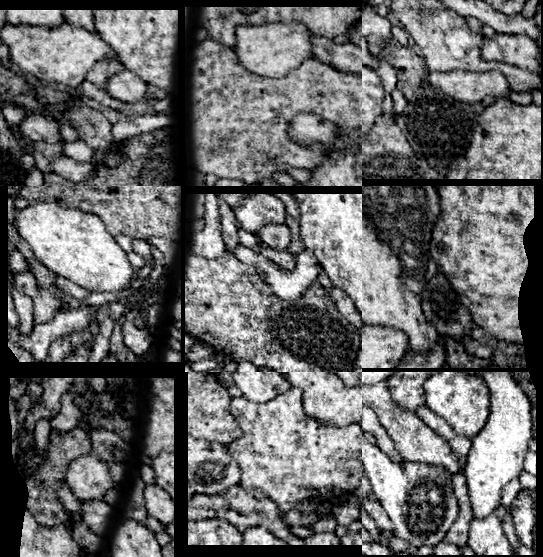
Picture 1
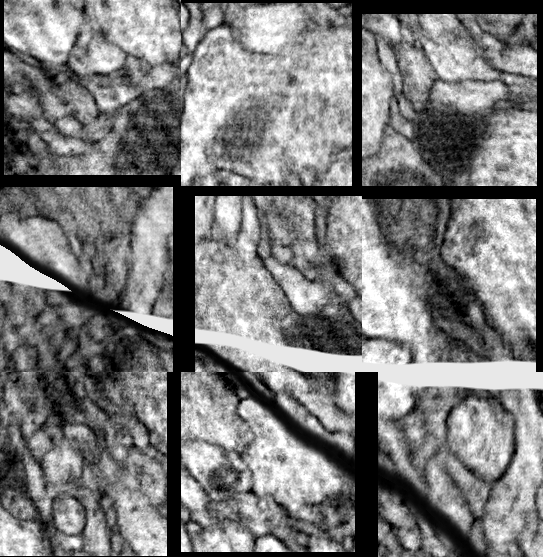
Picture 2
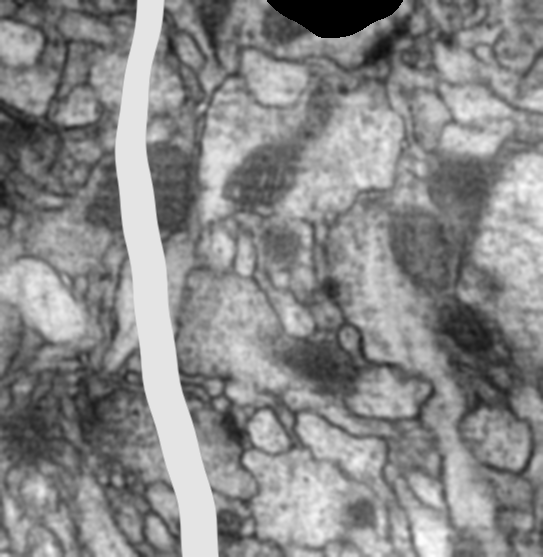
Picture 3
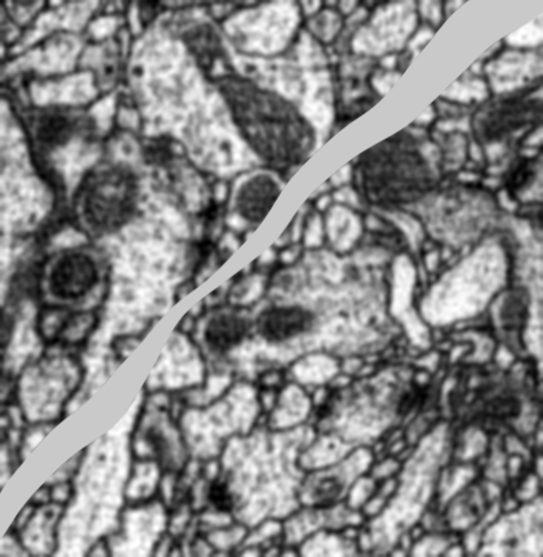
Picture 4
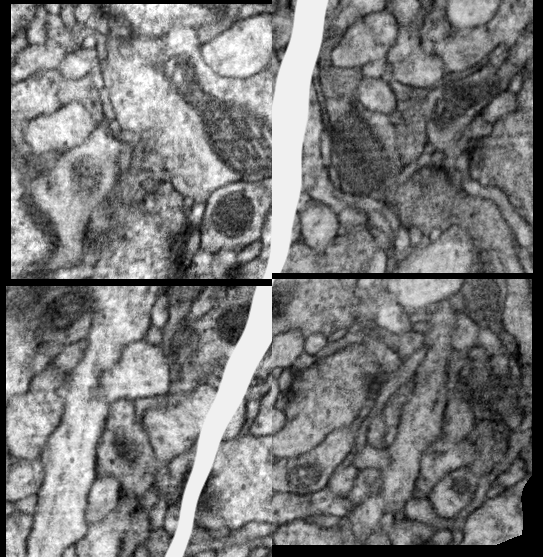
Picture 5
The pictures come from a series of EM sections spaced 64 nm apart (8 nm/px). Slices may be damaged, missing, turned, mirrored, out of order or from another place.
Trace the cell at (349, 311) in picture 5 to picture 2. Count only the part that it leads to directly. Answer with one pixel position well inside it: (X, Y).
(235, 309)

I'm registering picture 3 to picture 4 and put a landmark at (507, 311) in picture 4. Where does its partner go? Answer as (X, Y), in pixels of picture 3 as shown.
(23, 340)

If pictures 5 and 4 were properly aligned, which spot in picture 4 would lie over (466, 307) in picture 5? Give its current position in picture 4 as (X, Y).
(489, 326)

